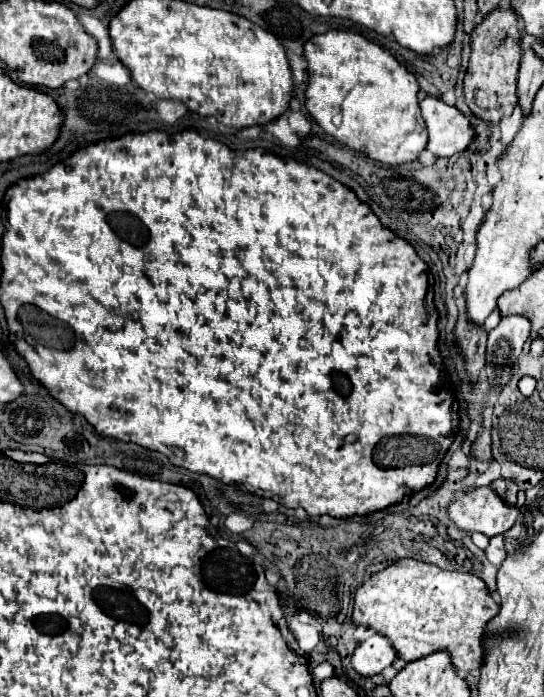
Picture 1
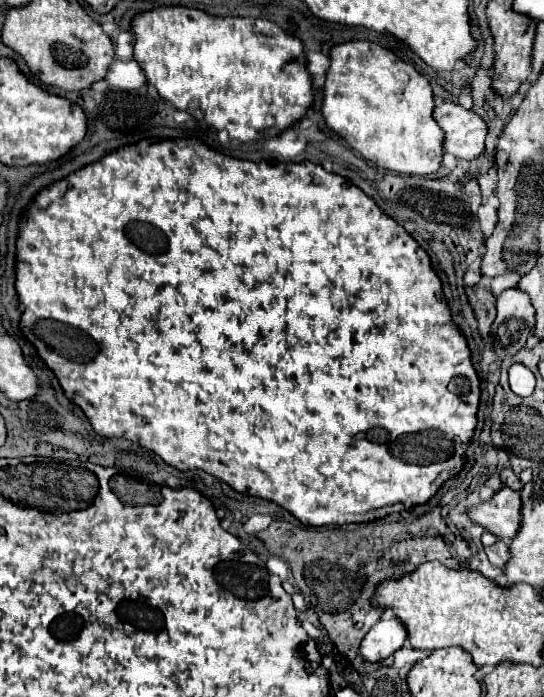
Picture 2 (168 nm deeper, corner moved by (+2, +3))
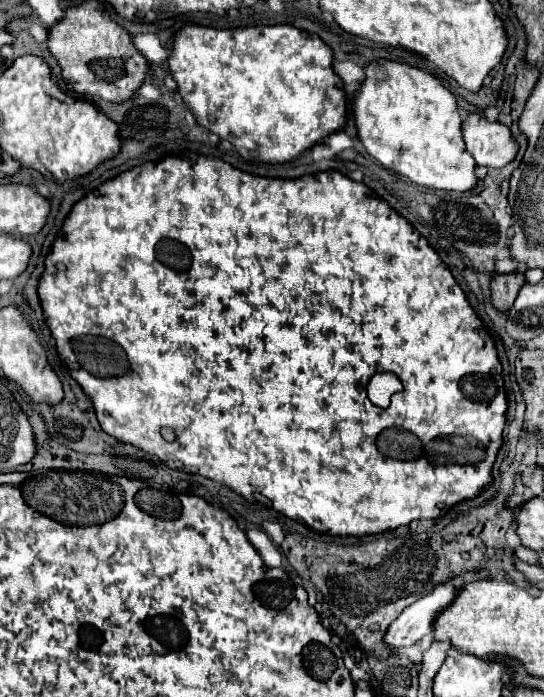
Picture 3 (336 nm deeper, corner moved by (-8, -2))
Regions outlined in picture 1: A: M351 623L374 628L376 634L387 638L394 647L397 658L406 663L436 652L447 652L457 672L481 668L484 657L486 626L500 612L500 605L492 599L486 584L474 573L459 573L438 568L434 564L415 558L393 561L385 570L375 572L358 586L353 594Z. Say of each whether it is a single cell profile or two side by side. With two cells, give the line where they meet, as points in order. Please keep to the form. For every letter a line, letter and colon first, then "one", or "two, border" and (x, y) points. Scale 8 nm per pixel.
A: one

